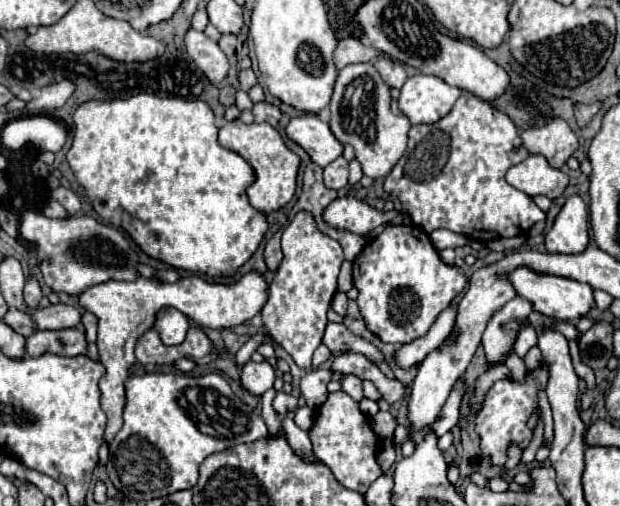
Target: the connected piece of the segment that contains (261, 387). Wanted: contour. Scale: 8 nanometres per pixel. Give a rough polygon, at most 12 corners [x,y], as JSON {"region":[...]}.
{"region":[[268,361],[242,367],[242,387],[260,397],[274,385]]}

